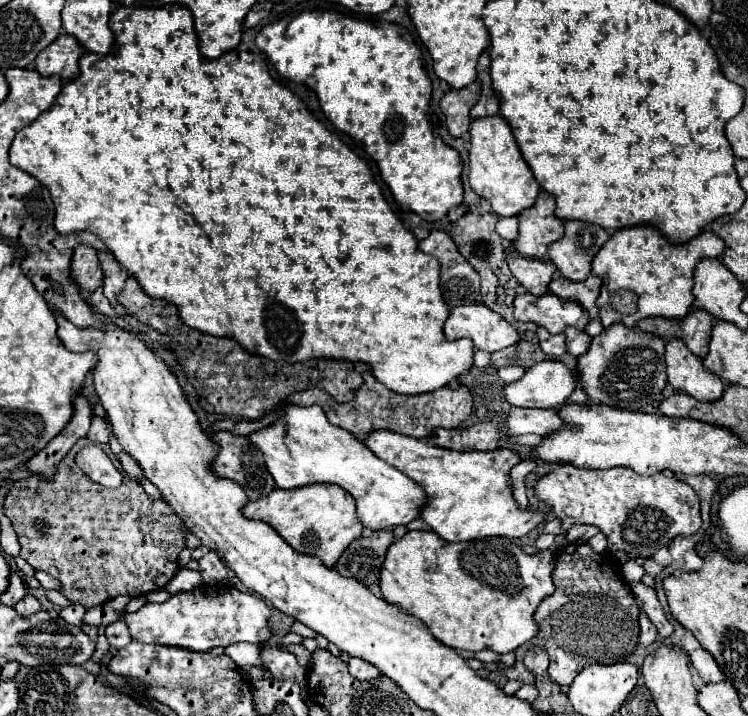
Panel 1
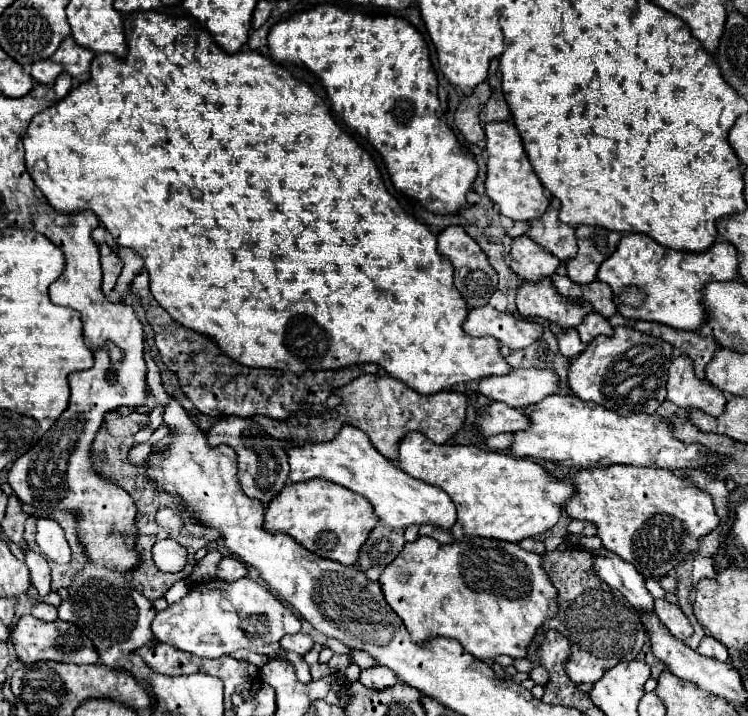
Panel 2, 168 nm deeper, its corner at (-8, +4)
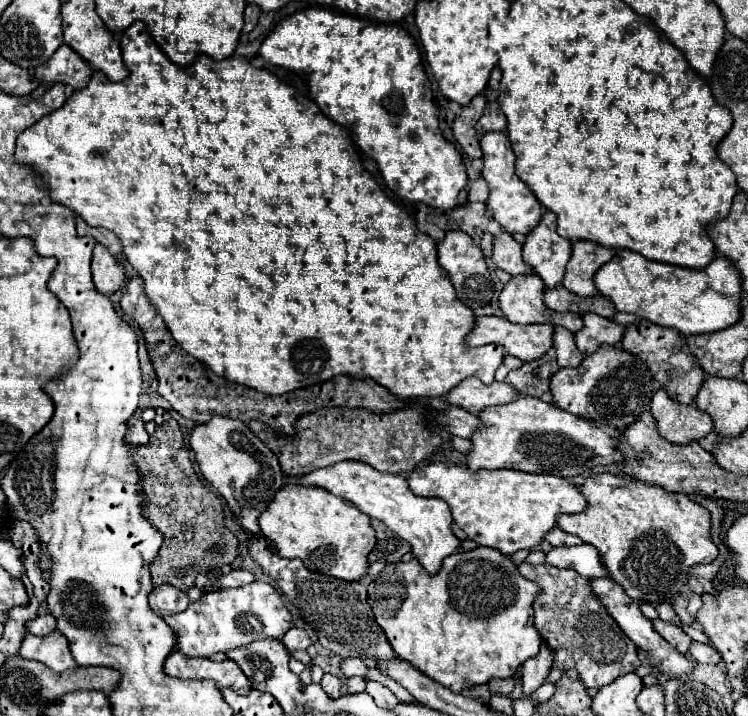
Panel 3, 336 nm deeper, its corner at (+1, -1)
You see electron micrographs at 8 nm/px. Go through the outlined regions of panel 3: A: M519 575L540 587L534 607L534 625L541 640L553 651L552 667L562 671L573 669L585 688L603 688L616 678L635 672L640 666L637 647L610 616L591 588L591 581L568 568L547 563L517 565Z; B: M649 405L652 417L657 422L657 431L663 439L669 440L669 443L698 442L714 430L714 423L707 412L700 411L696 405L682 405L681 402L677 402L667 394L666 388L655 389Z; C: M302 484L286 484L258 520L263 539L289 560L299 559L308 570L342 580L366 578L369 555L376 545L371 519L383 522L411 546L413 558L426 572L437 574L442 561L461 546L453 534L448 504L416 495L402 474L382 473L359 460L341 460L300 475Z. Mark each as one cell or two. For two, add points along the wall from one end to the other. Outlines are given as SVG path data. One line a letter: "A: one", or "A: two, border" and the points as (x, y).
A: one
B: one
C: two, border (302, 484), (323, 487), (339, 497), (351, 501), (371, 518)

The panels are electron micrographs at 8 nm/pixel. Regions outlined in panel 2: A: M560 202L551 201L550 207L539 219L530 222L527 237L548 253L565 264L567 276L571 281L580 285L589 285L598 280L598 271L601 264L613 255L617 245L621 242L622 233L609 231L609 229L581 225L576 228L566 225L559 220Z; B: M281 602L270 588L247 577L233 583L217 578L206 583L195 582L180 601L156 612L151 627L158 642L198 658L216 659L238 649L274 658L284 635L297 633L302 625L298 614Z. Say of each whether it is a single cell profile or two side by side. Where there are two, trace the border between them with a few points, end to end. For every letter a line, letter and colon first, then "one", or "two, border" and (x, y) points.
A: two, border (576, 228), (577, 252), (565, 264)
B: one

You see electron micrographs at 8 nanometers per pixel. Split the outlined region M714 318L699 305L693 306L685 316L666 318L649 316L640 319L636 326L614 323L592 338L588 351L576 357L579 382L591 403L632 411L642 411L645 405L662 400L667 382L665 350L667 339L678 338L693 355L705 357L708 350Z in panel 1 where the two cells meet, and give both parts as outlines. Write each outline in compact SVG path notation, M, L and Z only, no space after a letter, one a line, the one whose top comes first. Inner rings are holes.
M695 305L686 312L685 316L678 318L649 316L640 319L636 326L641 331L666 339L682 339L693 355L703 358L708 350L714 322L714 318L708 311Z
M624 322L614 323L592 338L588 351L576 357L579 382L591 403L632 411L642 411L645 405L662 400L667 382L665 350L667 339L641 331Z

